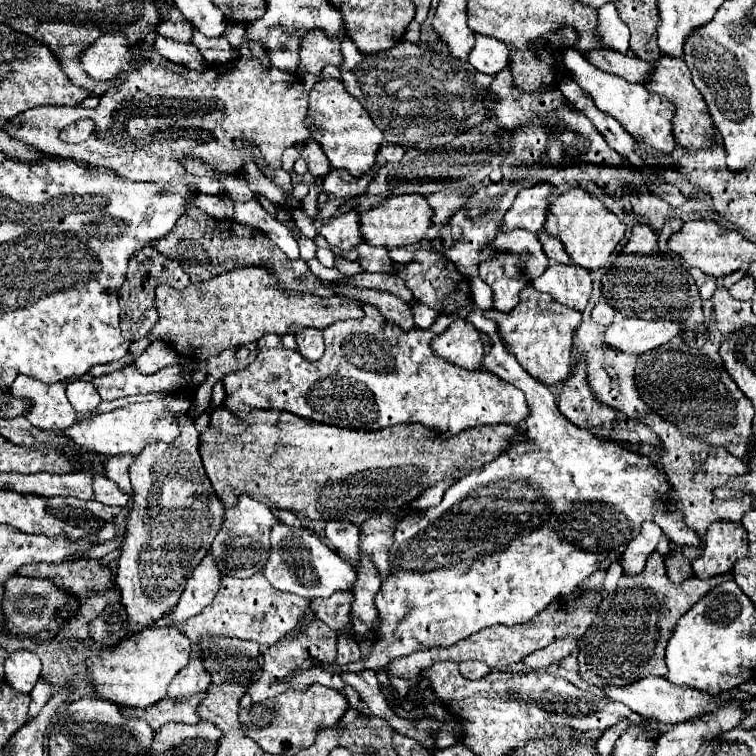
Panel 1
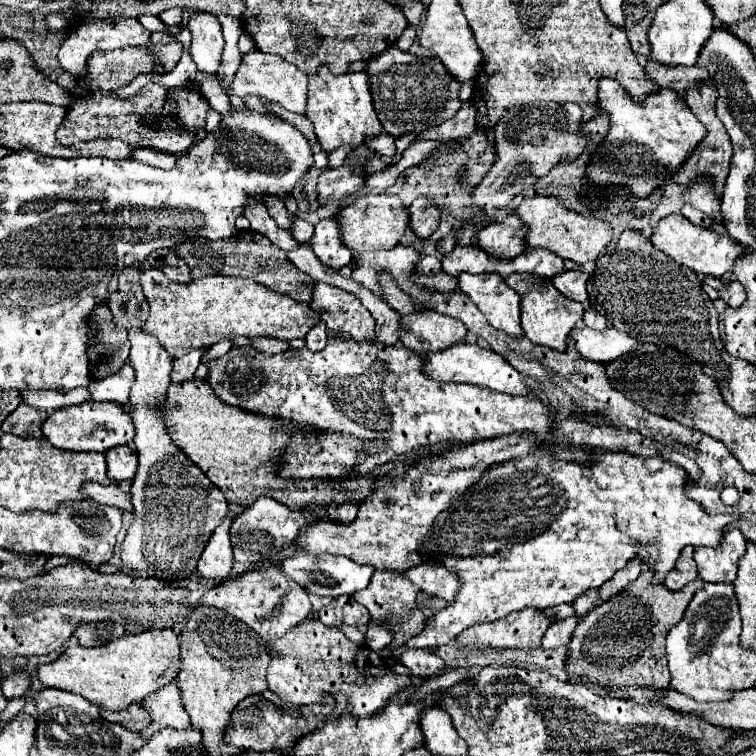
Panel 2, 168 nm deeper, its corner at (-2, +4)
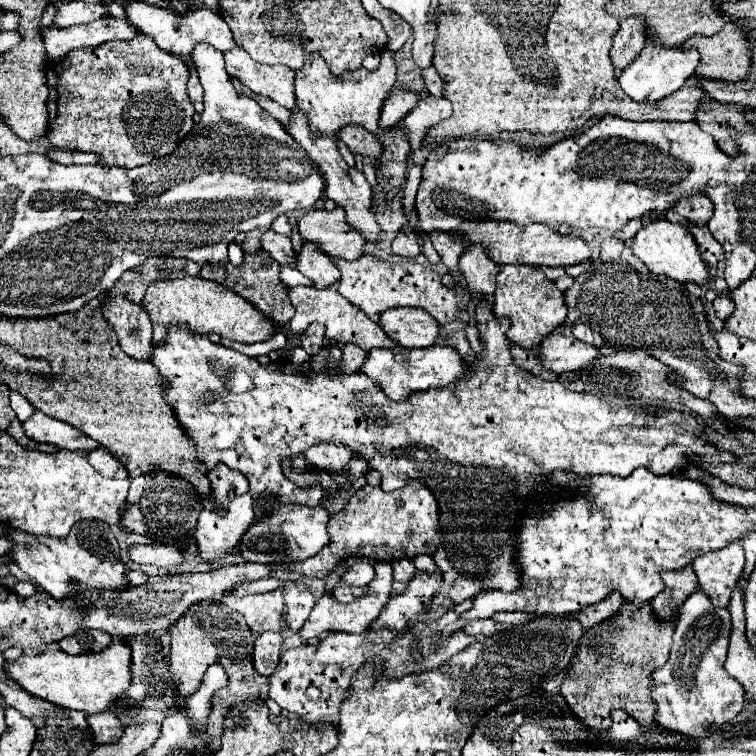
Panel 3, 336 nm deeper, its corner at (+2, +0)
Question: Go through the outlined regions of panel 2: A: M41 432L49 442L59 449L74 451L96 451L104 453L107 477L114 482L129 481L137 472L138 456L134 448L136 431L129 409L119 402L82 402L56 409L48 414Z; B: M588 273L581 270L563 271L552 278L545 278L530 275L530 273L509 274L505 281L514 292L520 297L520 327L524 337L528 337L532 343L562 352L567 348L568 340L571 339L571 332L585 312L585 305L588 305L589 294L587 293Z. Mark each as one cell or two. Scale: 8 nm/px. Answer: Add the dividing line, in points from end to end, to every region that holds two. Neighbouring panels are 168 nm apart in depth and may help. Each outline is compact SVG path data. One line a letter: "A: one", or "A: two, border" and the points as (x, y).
A: two, border (132, 445), (111, 446), (103, 452)
B: two, border (551, 278), (553, 286), (564, 296), (570, 300), (581, 302), (584, 305)

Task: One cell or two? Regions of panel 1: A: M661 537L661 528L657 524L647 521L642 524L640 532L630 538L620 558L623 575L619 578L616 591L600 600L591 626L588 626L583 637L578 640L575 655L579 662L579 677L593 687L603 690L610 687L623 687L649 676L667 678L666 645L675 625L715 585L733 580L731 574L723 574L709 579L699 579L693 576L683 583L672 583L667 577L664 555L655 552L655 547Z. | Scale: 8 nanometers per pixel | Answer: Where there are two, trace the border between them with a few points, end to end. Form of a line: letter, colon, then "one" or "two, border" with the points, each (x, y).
A: two, border (654, 552), (646, 559), (640, 572), (634, 575), (623, 575)

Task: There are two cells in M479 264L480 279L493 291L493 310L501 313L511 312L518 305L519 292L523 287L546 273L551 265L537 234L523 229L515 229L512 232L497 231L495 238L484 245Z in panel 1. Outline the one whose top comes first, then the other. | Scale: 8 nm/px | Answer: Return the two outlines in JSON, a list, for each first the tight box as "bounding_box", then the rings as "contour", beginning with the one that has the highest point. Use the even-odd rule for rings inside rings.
[{"bounding_box":[479,229,551,283],"contour":[[[515,229],[512,232],[497,231],[495,238],[484,245],[479,256],[479,264],[486,263],[496,254],[520,256],[521,260],[517,267],[529,283],[546,273],[547,268],[551,265],[537,234],[523,229]]]},{"bounding_box":[479,254,529,312],"contour":[[[496,254],[489,258],[486,263],[480,263],[479,277],[493,291],[493,310],[495,312],[511,312],[518,305],[519,292],[529,283],[527,278],[524,278],[523,273],[520,273],[519,267],[517,267],[520,260],[520,256],[513,256],[513,254]]]}]

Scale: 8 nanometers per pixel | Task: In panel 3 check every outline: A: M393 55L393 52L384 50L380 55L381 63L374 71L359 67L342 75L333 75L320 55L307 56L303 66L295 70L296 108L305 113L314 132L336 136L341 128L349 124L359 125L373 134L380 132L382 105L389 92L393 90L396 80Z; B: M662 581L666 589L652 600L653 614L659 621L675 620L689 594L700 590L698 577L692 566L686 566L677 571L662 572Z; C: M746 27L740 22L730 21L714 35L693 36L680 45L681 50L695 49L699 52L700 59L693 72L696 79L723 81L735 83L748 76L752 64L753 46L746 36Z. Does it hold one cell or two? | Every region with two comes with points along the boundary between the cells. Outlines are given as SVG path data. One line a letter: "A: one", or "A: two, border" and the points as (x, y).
A: one
B: one
C: one

